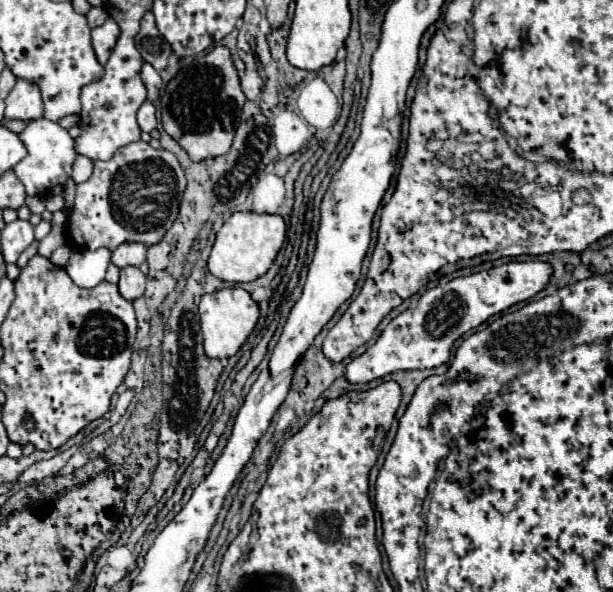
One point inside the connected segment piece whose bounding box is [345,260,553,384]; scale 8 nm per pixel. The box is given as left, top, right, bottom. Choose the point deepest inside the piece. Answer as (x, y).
(421, 338)

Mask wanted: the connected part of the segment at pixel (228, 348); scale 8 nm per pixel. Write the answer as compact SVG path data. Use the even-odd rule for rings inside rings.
M241 286L225 288L213 294L205 294L201 298L199 320L205 338L205 354L209 358L229 358L243 346L247 336L253 332L259 320L259 306L251 300L251 296Z

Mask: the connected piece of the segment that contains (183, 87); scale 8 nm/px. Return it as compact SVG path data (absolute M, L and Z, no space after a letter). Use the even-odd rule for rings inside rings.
M215 46L207 54L199 56L191 66L179 70L177 76L167 84L165 94L161 96L161 122L163 122L165 132L183 146L189 158L199 162L199 160L215 158L229 152L243 104L245 104L245 94L239 86L239 76L233 66L231 54L225 46Z

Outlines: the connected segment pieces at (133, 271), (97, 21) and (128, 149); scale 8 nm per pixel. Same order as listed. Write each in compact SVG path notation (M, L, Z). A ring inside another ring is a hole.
M129 266L129 268L121 268L121 278L117 286L119 286L121 296L133 302L145 292L145 282L147 282L147 276L139 268Z
M91 8L91 10L87 12L87 20L89 20L89 26L91 26L91 28L101 26L101 24L107 20L105 8Z
M143 140L127 144L113 154L113 160L97 160L93 176L77 184L75 208L67 222L69 240L87 250L101 246L115 250L123 242L155 244L177 218L185 184L185 174L171 152L155 150Z

